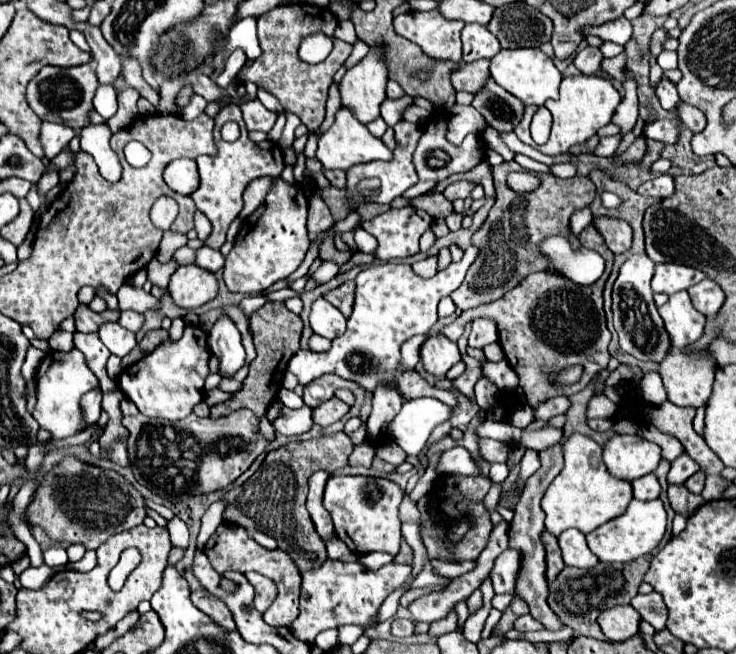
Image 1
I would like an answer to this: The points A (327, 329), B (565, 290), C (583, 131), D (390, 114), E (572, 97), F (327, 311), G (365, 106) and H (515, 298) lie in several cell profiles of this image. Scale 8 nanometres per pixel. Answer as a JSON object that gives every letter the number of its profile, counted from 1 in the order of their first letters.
{"A":1,"B":2,"C":3,"D":4,"E":3,"F":1,"G":5,"H":2}

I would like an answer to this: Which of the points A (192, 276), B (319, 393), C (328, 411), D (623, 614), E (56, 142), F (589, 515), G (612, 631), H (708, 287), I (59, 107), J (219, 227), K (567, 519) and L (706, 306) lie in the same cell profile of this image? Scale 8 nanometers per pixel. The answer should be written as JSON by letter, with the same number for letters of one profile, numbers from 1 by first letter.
{"A":1,"B":2,"C":3,"D":4,"E":5,"F":6,"G":4,"H":7,"I":8,"J":9,"K":6,"L":7}

